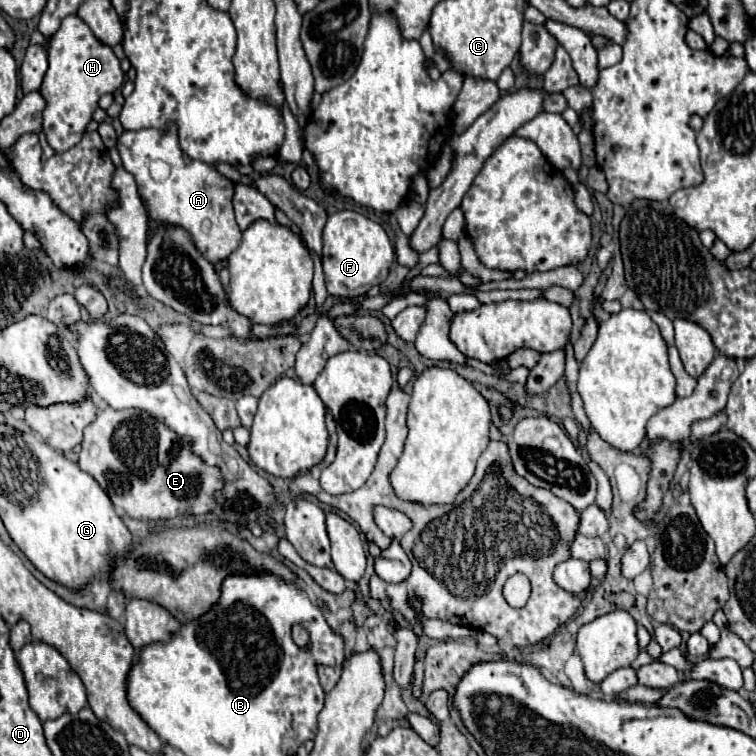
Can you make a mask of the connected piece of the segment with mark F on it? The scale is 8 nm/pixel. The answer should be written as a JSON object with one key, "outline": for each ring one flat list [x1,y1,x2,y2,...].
{"outline":[[339,210,327,218,323,228,323,272,329,294,339,298,363,296,387,278,393,260,395,250,381,224,353,210]]}

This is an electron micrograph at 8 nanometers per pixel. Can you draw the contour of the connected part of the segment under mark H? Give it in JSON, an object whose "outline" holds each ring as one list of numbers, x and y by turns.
{"outline":[[63,18,61,28,49,40,49,68,39,88,47,100,47,108,43,112,43,132,49,146,57,154,75,146,91,122,93,112,99,106,99,98,107,92,115,92,123,80,125,74,113,50,103,46,81,18]]}

